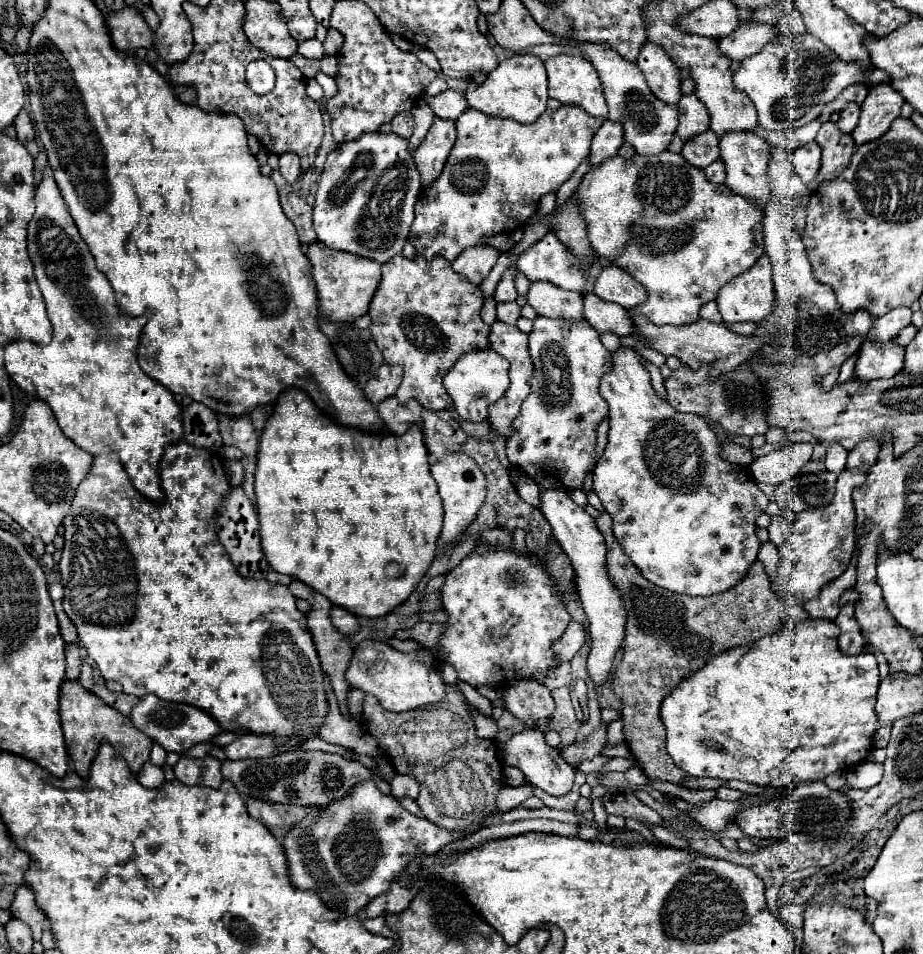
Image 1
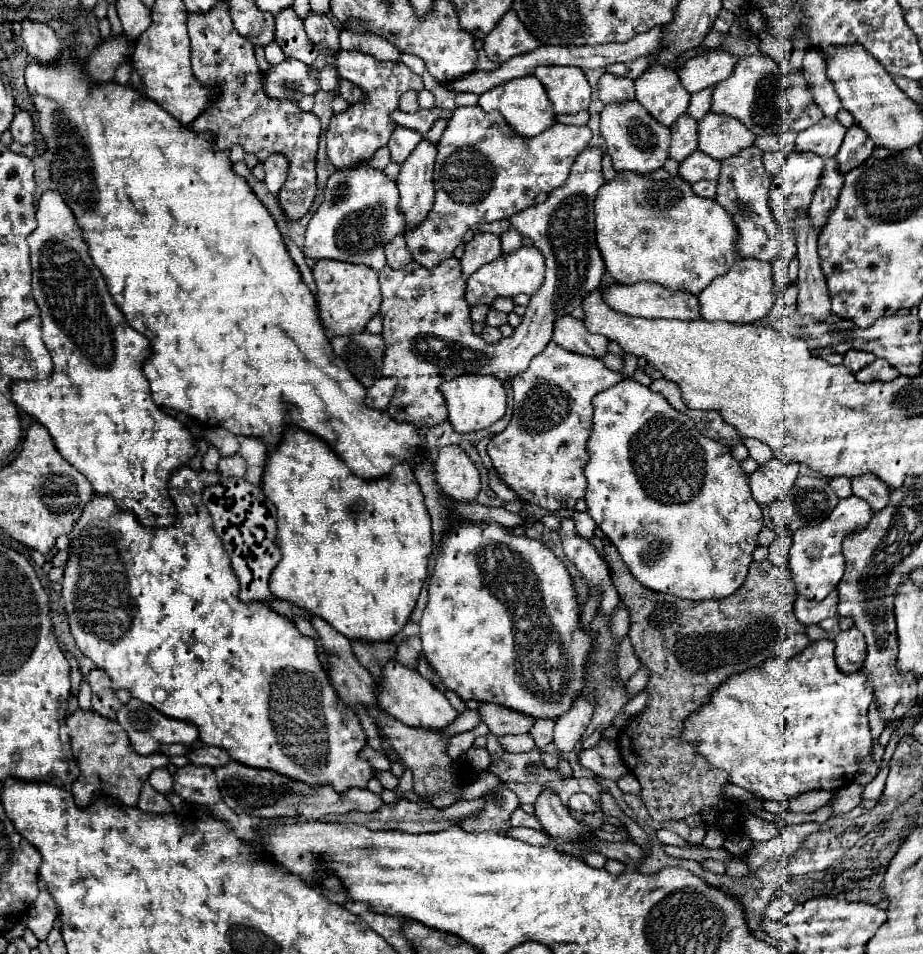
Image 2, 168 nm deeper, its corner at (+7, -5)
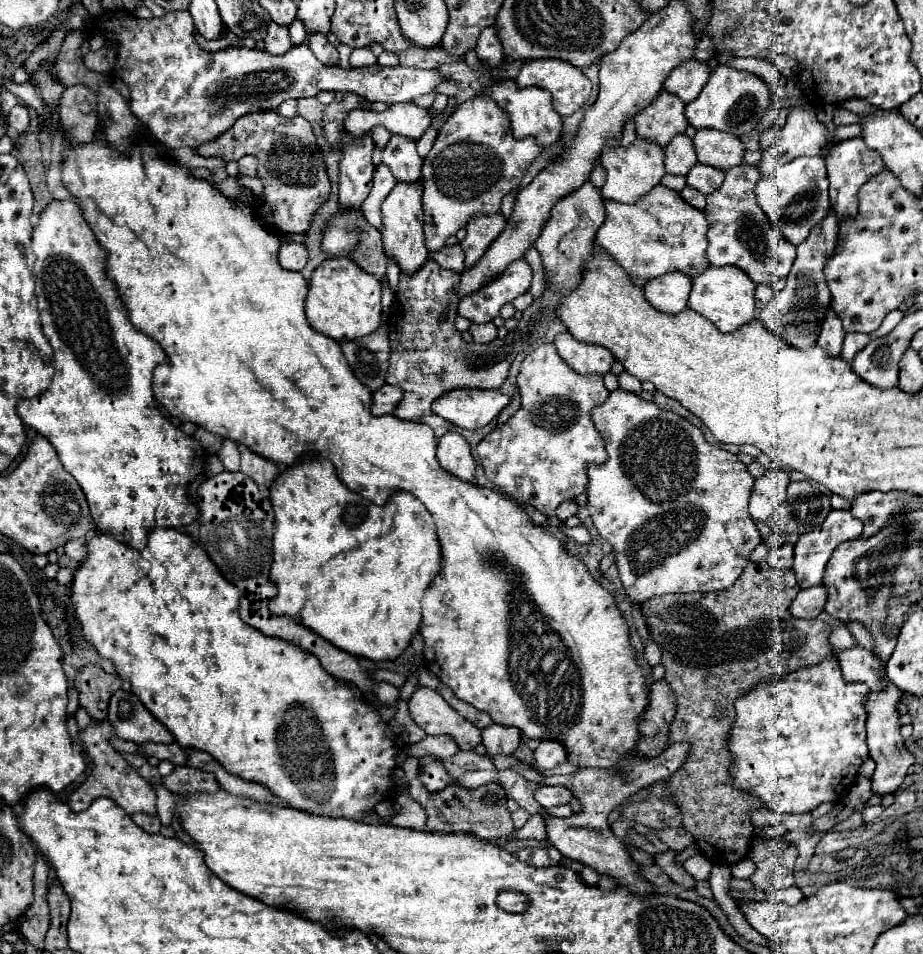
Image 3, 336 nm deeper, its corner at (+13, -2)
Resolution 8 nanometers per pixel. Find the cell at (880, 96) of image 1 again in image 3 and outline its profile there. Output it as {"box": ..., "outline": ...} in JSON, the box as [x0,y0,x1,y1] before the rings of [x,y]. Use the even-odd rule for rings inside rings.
{"box":[826,139,882,217],"outline":[[[844,139],[838,141],[828,157],[826,157],[826,169],[828,169],[828,181],[830,181],[830,203],[836,211],[836,215],[846,217],[846,215],[854,215],[856,207],[858,207],[858,199],[856,199],[856,191],[864,185],[864,181],[868,181],[870,175],[876,175],[876,171],[882,169],[882,159],[880,155],[876,155],[876,151],[864,147],[862,139]]]}

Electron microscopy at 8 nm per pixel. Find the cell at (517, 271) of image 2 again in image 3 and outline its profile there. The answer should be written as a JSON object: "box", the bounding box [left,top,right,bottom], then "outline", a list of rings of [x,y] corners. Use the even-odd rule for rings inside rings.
{"box":[458,259,530,323],"outline":[[[516,259],[496,279],[482,285],[478,291],[464,295],[458,303],[458,313],[472,323],[488,323],[498,315],[504,303],[510,303],[518,295],[526,293],[530,289],[530,281],[530,265],[526,259]]]}

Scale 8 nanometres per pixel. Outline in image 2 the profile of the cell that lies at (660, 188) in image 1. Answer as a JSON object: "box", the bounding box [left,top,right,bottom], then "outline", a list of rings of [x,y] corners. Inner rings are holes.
{"box":[596,170,736,294],"outline":[[[656,170],[654,174],[618,174],[612,182],[606,182],[596,196],[596,242],[602,252],[606,270],[622,284],[634,282],[660,282],[670,290],[688,290],[700,294],[716,276],[724,274],[736,260],[734,252],[734,222],[728,212],[714,200],[700,198],[692,192],[690,184],[672,176],[666,170]]]}

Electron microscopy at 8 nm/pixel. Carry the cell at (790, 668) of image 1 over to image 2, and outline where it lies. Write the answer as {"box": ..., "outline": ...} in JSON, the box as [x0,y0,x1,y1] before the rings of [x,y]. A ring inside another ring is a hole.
{"box":[682,640,874,802],"outline":[[[818,640],[798,658],[786,662],[768,658],[758,668],[730,676],[712,694],[710,704],[704,704],[698,714],[688,718],[682,738],[696,742],[698,754],[702,754],[710,766],[726,770],[732,784],[764,800],[790,802],[812,790],[836,792],[854,780],[860,762],[872,750],[868,726],[868,708],[872,700],[874,694],[868,686],[868,676],[864,672],[840,672],[834,662],[834,642]]]}

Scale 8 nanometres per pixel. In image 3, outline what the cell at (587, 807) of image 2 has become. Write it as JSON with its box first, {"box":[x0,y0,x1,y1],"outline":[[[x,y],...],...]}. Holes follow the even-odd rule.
{"box":[536,787,572,807],"outline":[[[542,787],[536,791],[536,801],[544,807],[558,807],[558,805],[568,805],[572,801],[572,793],[566,787]]]}

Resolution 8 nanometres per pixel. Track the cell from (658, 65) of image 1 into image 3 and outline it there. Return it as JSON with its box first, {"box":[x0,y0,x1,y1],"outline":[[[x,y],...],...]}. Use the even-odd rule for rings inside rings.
{"box":[634,91,688,147],"outline":[[[660,91],[660,95],[634,117],[638,135],[654,139],[662,147],[668,145],[672,135],[686,131],[688,119],[684,119],[684,107],[678,95]]]}

